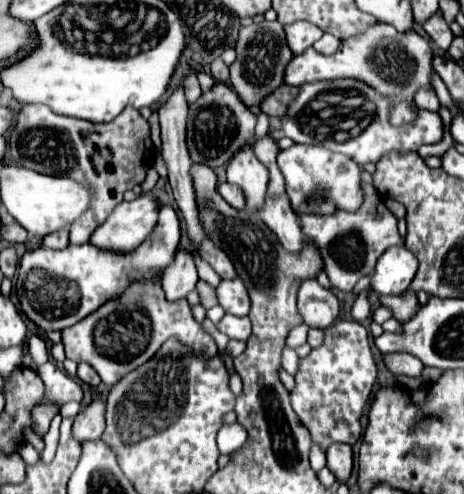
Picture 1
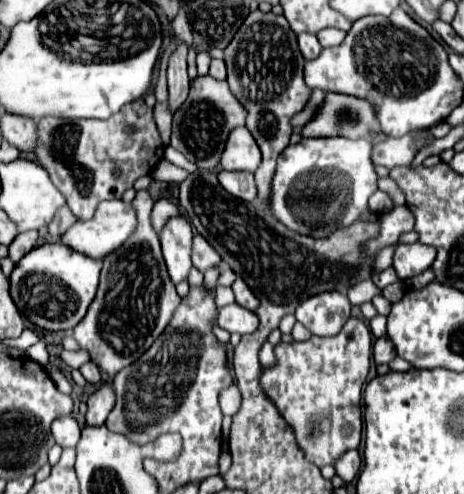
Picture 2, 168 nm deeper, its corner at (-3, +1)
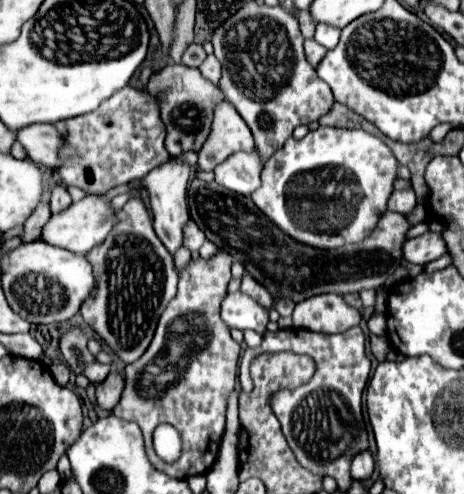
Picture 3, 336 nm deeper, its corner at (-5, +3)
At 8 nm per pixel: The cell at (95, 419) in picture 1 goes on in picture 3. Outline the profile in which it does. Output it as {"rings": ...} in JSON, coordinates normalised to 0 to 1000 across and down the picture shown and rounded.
{"rings":[[[241,749],[224,773],[207,777],[207,818],[220,830],[237,834],[254,818],[259,802],[263,802],[263,785],[267,785],[263,761],[250,749]]]}

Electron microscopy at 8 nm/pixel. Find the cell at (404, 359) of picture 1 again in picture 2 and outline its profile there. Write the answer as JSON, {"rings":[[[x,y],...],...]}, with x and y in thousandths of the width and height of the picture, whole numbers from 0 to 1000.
{"rings":[[[823,680],[823,684],[810,688],[810,696],[802,704],[802,717],[806,717],[810,737],[836,737],[853,721],[849,717],[849,700],[845,700],[845,692],[832,680]]]}

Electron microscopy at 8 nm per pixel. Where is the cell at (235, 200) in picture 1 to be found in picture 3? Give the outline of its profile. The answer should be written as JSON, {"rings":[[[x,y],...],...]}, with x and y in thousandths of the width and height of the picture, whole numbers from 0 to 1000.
{"rings":[[[509,308],[461,344],[461,364],[522,397],[539,397],[560,381],[565,324],[556,308]]]}

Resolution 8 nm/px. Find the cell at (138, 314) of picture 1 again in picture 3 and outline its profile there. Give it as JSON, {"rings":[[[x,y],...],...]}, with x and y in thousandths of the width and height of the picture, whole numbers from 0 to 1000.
{"rings":[[[280,401],[272,417],[250,433],[259,441],[259,453],[246,457],[237,478],[216,498],[198,502],[185,514],[190,530],[203,543],[207,579],[172,623],[172,636],[190,664],[233,696],[233,704],[259,733],[284,737],[323,700],[353,623],[379,599],[384,555],[375,547],[366,510],[353,502],[328,462],[328,437],[306,401]]]}

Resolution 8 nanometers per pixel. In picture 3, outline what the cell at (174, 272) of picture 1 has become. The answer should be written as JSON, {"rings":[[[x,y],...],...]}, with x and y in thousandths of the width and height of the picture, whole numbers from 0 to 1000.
{"rings":[[[362,324],[358,332],[332,340],[306,364],[306,377],[323,393],[323,417],[328,417],[328,429],[332,429],[332,466],[336,466],[341,482],[349,486],[349,494],[362,502],[362,510],[371,518],[392,498],[392,490],[397,490],[397,453],[409,445],[409,437],[405,437],[405,413],[401,413],[405,356],[409,356],[409,340],[401,332]]]}

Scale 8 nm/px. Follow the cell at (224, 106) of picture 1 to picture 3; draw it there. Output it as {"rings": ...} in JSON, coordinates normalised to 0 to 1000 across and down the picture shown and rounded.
{"rings":[[[366,130],[353,142],[328,150],[319,186],[345,202],[349,243],[362,263],[362,296],[366,316],[384,316],[392,308],[431,308],[440,283],[448,283],[457,263],[461,215],[483,202],[483,190],[466,170],[440,162],[427,138],[409,138],[397,130]]]}

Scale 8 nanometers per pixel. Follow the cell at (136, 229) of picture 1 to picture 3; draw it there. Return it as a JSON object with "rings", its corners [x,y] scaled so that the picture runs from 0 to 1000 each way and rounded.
{"rings":[[[185,397],[172,409],[159,409],[138,429],[112,437],[91,466],[91,486],[99,486],[112,498],[129,498],[138,506],[151,506],[159,514],[181,518],[207,494],[220,494],[228,486],[233,470],[241,470],[241,462],[250,453],[254,453],[254,437],[250,437],[246,417],[233,405],[224,405],[216,397]]]}

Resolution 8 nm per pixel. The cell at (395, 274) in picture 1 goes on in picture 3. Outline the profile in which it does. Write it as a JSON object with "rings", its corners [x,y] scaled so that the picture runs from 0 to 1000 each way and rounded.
{"rings":[[[918,470],[901,482],[888,482],[888,486],[875,486],[871,490],[871,522],[884,530],[884,534],[901,534],[901,538],[914,538],[948,518],[961,514],[961,490],[953,486],[948,474],[940,470]]]}

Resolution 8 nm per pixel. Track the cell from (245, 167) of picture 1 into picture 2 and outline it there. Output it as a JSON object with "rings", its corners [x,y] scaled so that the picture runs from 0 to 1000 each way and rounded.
{"rings":[[[513,255],[496,267],[470,336],[487,344],[552,344],[560,328],[560,304],[530,255]]]}

